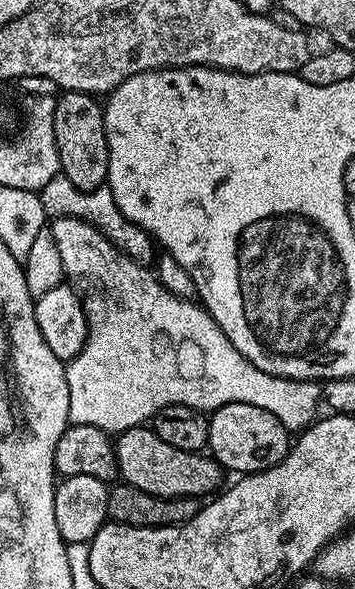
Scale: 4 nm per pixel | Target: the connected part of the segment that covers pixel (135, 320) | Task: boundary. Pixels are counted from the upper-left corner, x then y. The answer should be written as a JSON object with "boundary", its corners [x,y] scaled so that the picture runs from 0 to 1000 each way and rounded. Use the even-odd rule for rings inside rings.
{"boundary":[[[203,367],[149,370],[141,379],[141,390],[155,414],[163,416],[163,430],[175,430],[175,457],[183,469],[194,475],[206,474],[206,477],[200,475],[206,482],[225,480],[228,489],[223,487],[223,492],[228,496],[248,494],[248,503],[239,499],[231,508],[237,535],[248,540],[248,576],[237,582],[237,591],[206,610],[189,611],[180,626],[186,654],[197,654],[194,720],[265,722],[276,728],[307,735],[335,735],[386,723],[386,720],[414,720],[448,698],[468,694],[479,688],[524,688],[527,691],[541,691],[549,698],[594,701],[611,698],[625,688],[648,688],[651,684],[727,688],[727,694],[749,694],[749,701],[772,701],[772,708],[783,708],[783,715],[794,715],[794,722],[814,735],[854,733],[856,727],[873,725],[890,716],[896,710],[890,696],[907,691],[904,652],[899,649],[873,643],[783,640],[761,633],[738,633],[738,626],[704,620],[704,613],[693,613],[693,606],[682,606],[682,599],[670,599],[670,593],[659,593],[659,586],[648,582],[637,565],[625,565],[625,559],[600,545],[592,531],[575,526],[561,513],[515,508],[490,497],[479,497],[479,491],[468,491],[454,484],[448,474],[439,472],[437,465],[414,452],[372,441],[355,430],[338,428],[290,399],[287,392],[270,387],[268,382],[248,379],[242,372],[211,372]],[[361,623],[383,623],[383,637],[377,632],[361,630]]]}

